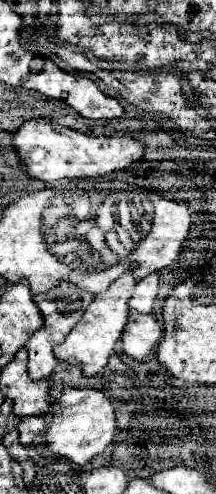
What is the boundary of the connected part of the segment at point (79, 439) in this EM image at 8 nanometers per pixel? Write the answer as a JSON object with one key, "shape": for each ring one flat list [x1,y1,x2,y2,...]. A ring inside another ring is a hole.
{"shape":[[69,389,53,401,51,425,43,433,43,443,59,457,67,457,77,465,89,463,95,455,103,453,115,435,115,411,113,405,97,389]]}

